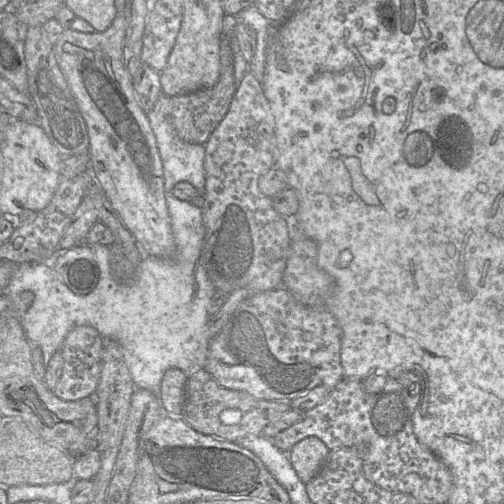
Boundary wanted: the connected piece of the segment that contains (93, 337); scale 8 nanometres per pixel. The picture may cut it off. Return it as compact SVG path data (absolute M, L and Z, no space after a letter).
M88 325L76 326L65 337L60 351L63 357L62 375L53 393L62 400L76 401L93 395L100 379L104 338Z

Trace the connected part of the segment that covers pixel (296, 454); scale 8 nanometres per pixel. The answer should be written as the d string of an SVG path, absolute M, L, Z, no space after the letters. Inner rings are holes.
M307 437L294 445L289 460L302 482L307 484L319 472L330 450L317 437Z

